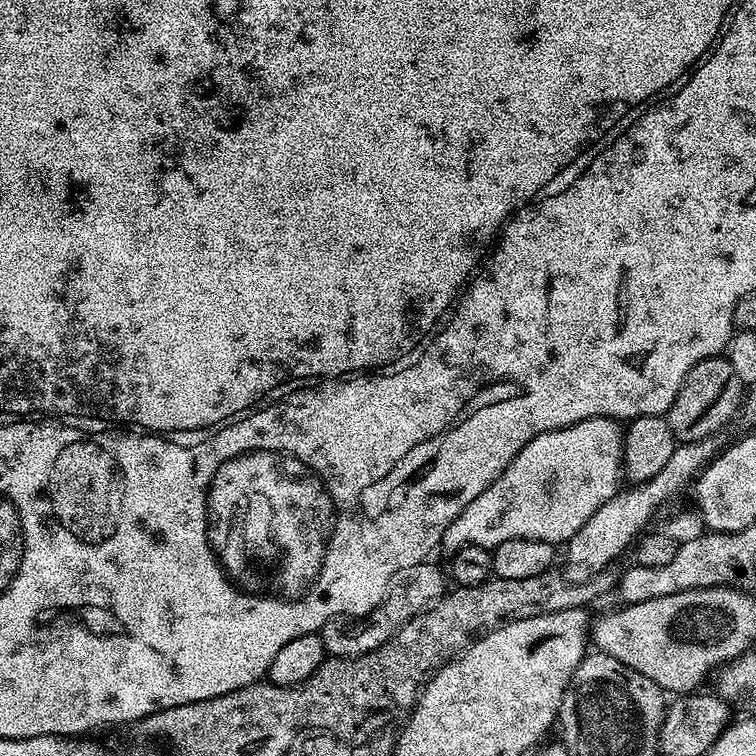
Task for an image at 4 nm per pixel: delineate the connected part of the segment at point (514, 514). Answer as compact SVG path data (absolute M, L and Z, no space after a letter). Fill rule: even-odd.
M595 416L586 418L577 424L568 424L558 430L543 432L534 437L508 463L506 470L502 470L493 484L486 486L450 526L446 526L446 534L442 541L443 551L451 554L462 546L482 546L489 550L496 548L510 538L530 538L550 542L557 546L572 539L586 522L610 498L614 498L621 491L622 473L624 471L624 433L619 420L612 420L609 416Z

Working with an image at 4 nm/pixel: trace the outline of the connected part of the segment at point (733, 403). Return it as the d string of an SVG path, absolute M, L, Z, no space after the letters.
M723 355L711 356L698 362L686 374L674 402L668 408L666 419L677 441L689 444L707 436L715 436L742 408L742 385L734 366Z

